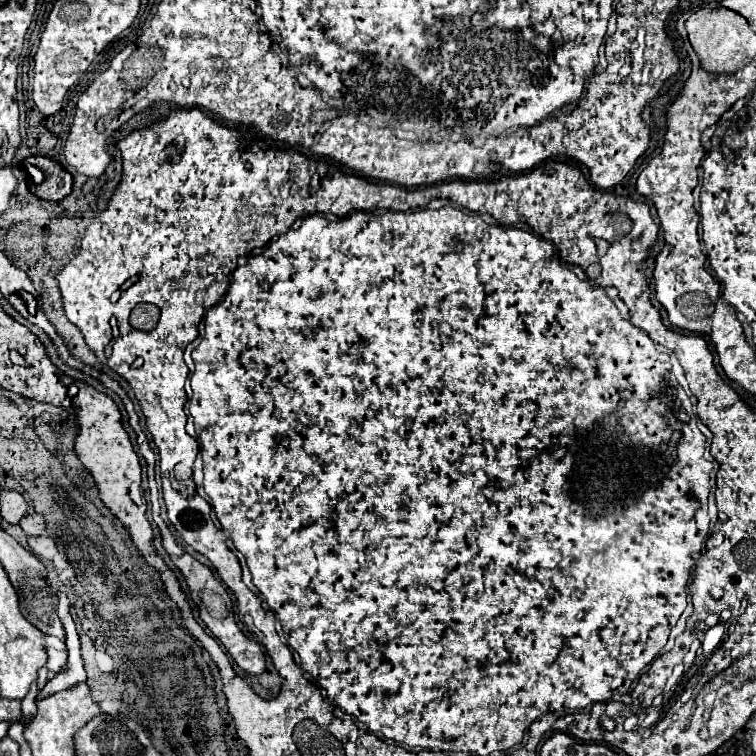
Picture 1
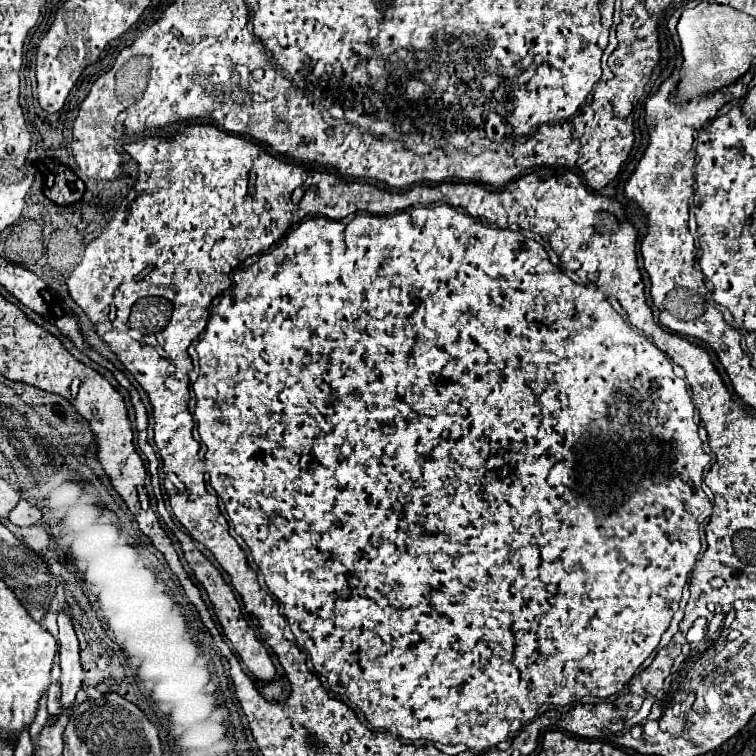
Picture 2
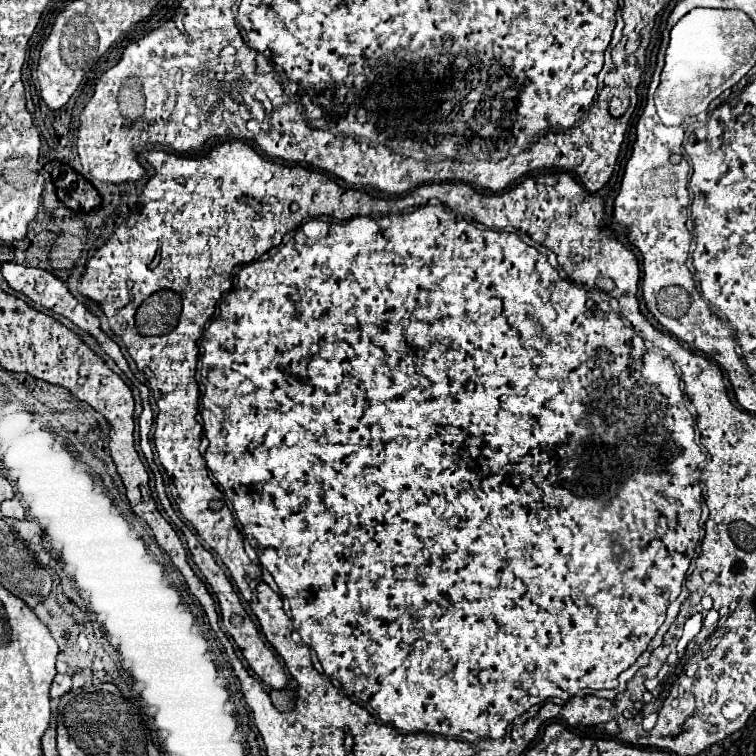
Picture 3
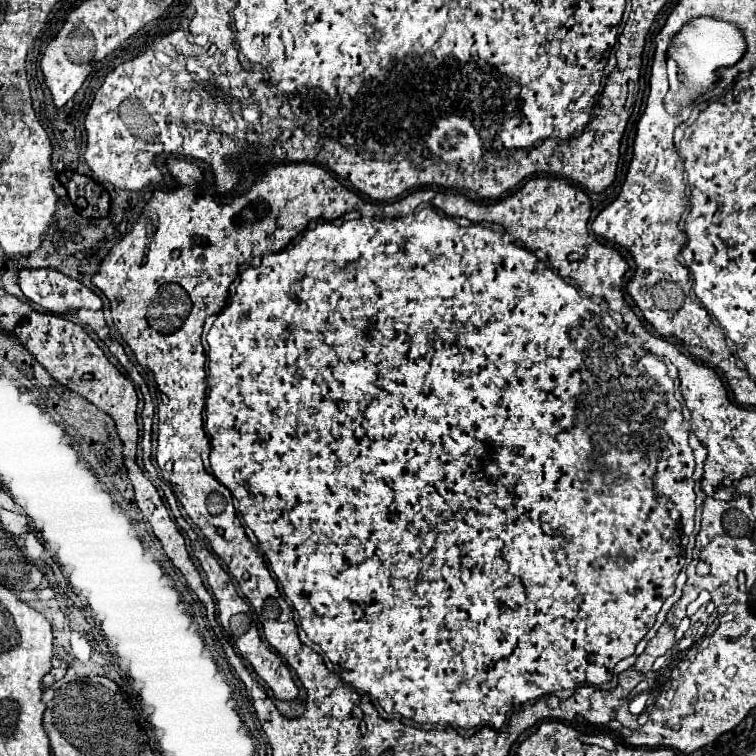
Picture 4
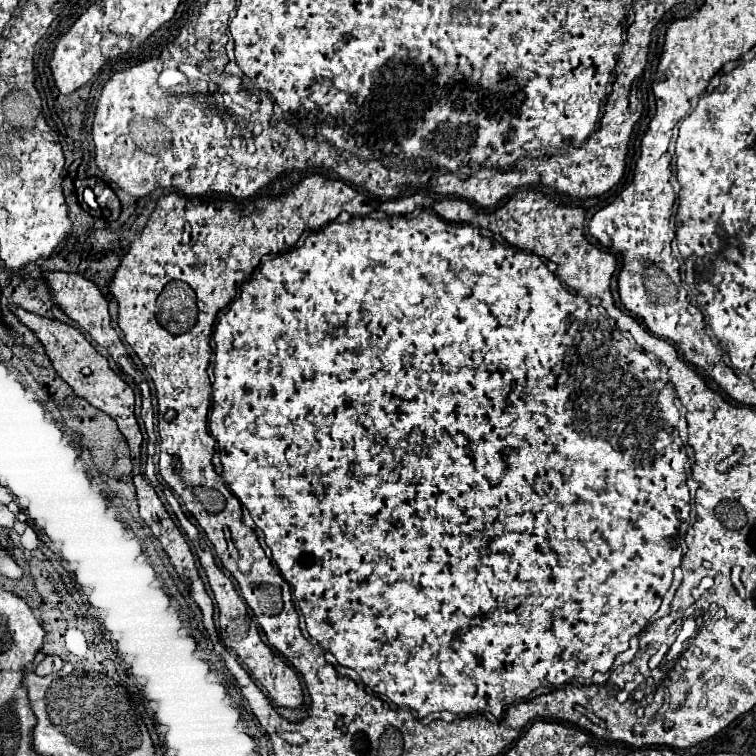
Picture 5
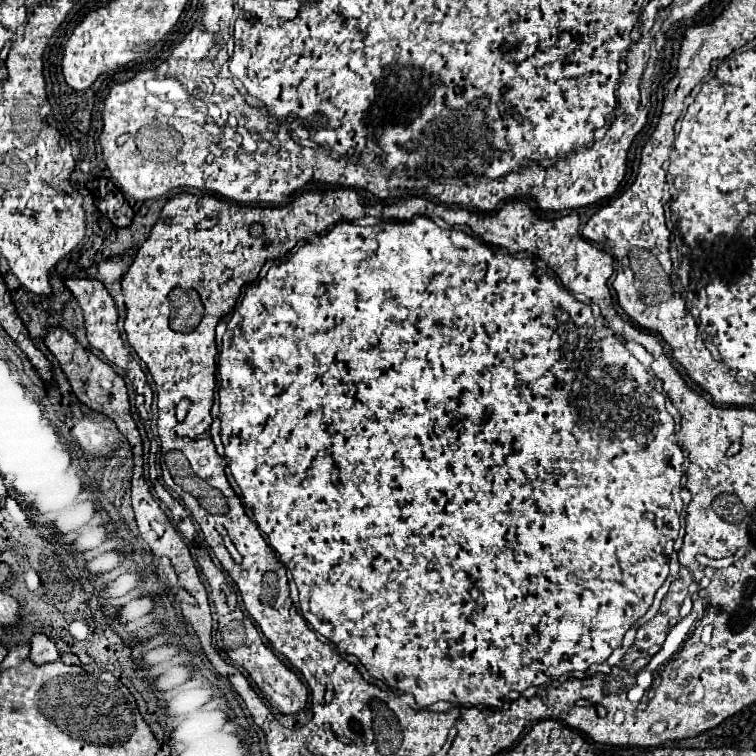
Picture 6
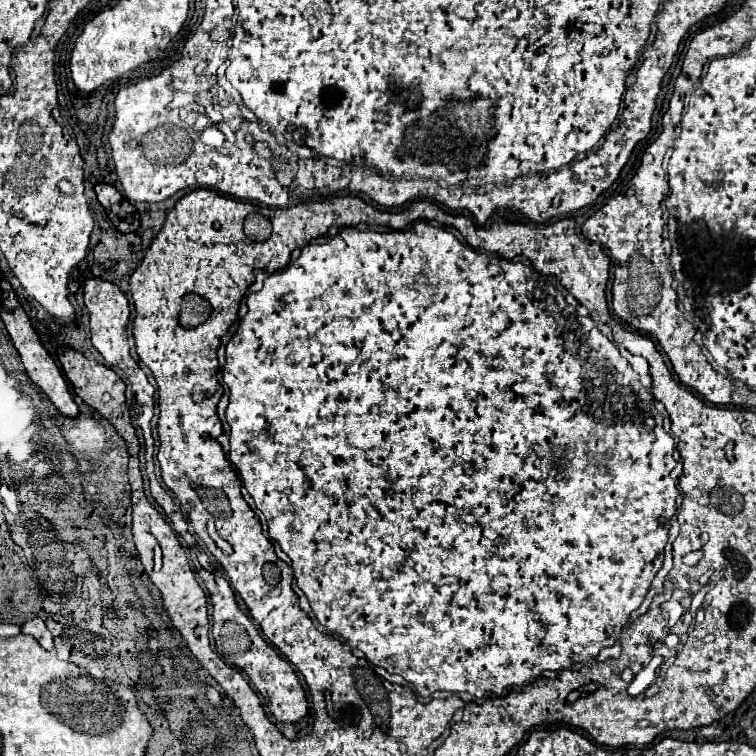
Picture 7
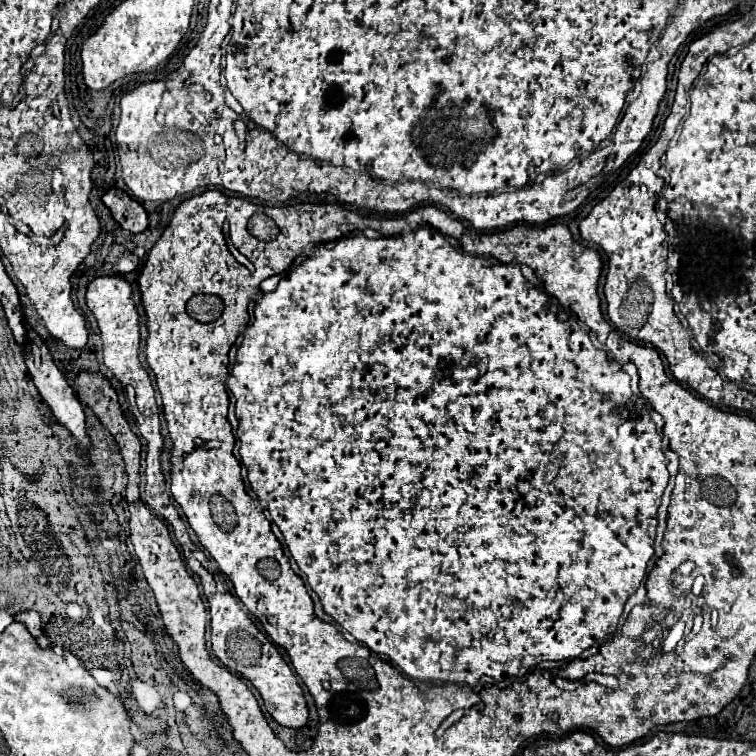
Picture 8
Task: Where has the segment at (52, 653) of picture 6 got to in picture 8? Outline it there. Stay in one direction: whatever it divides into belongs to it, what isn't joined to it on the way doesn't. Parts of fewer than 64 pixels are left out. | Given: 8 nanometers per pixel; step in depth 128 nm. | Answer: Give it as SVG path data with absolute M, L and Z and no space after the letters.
M30 610L30 612L20 612L20 614L14 616L14 620L16 620L16 622L22 622L34 638L44 636L44 630L42 630L42 618L40 618L38 612L32 612L32 610Z

